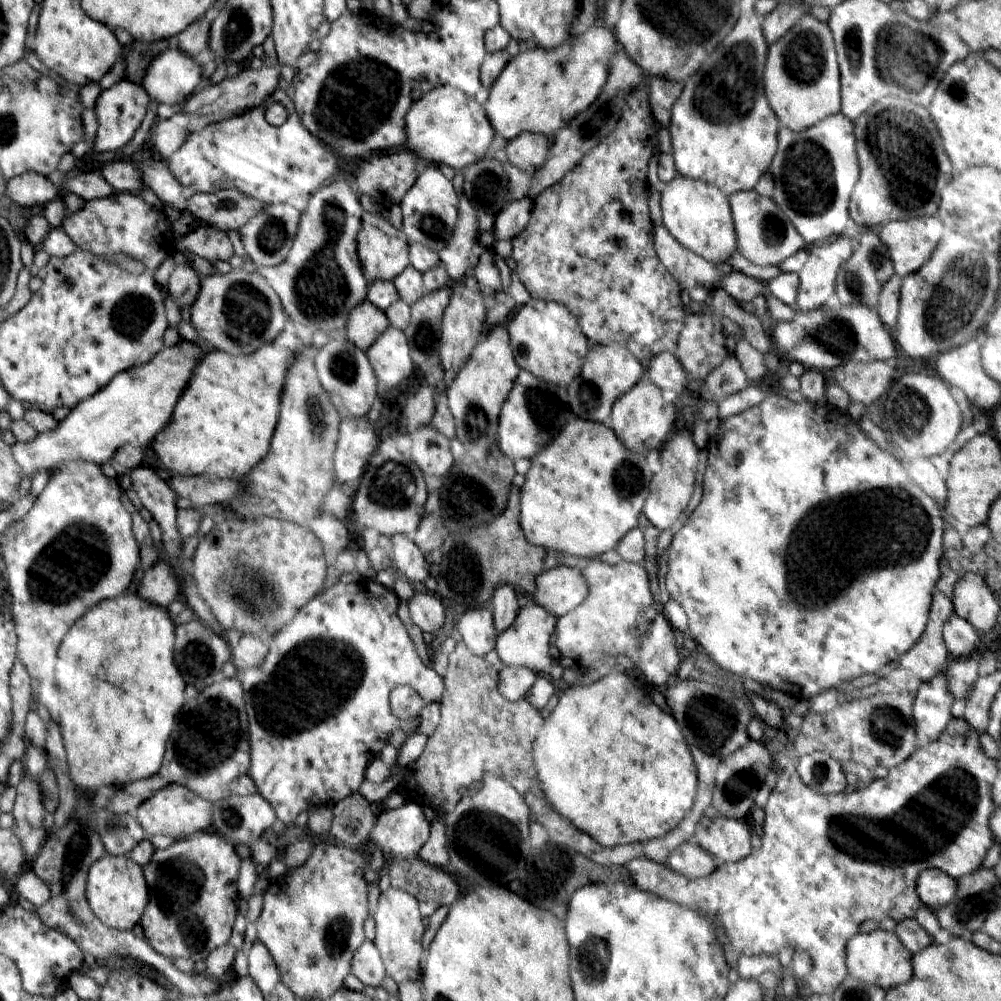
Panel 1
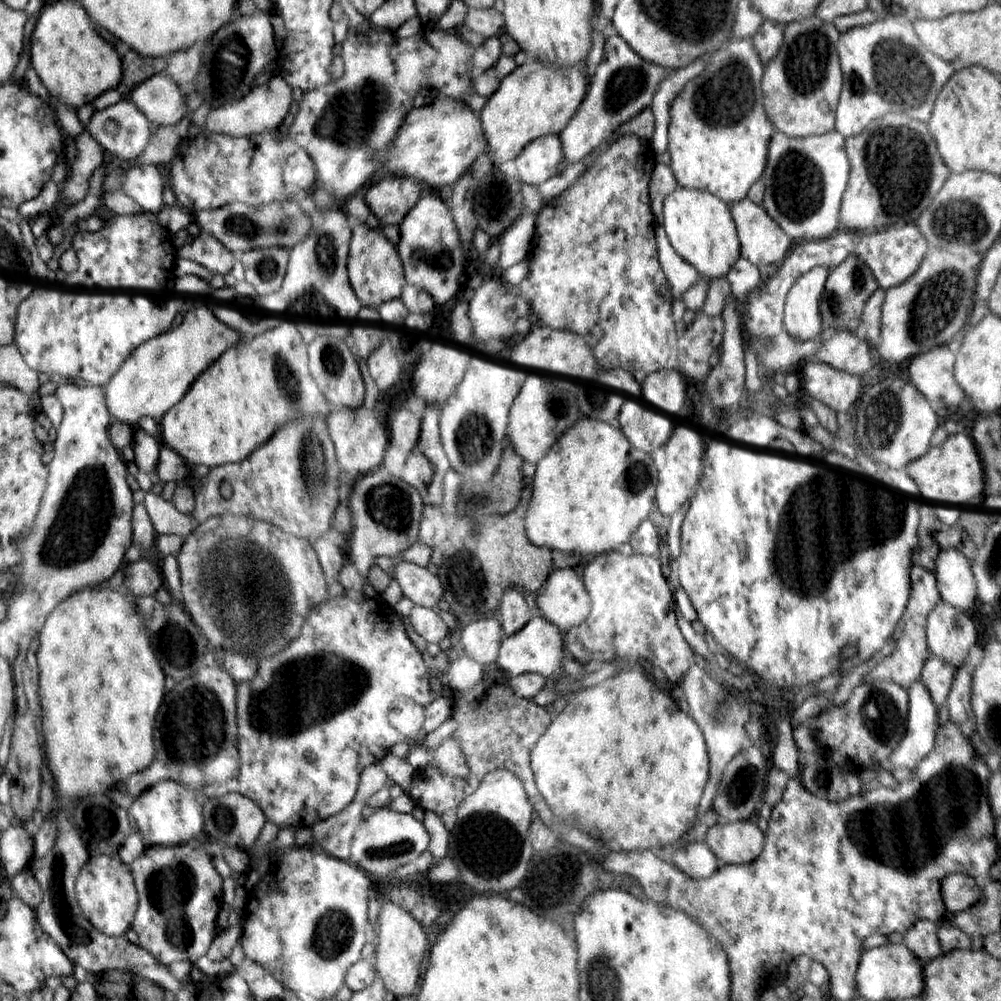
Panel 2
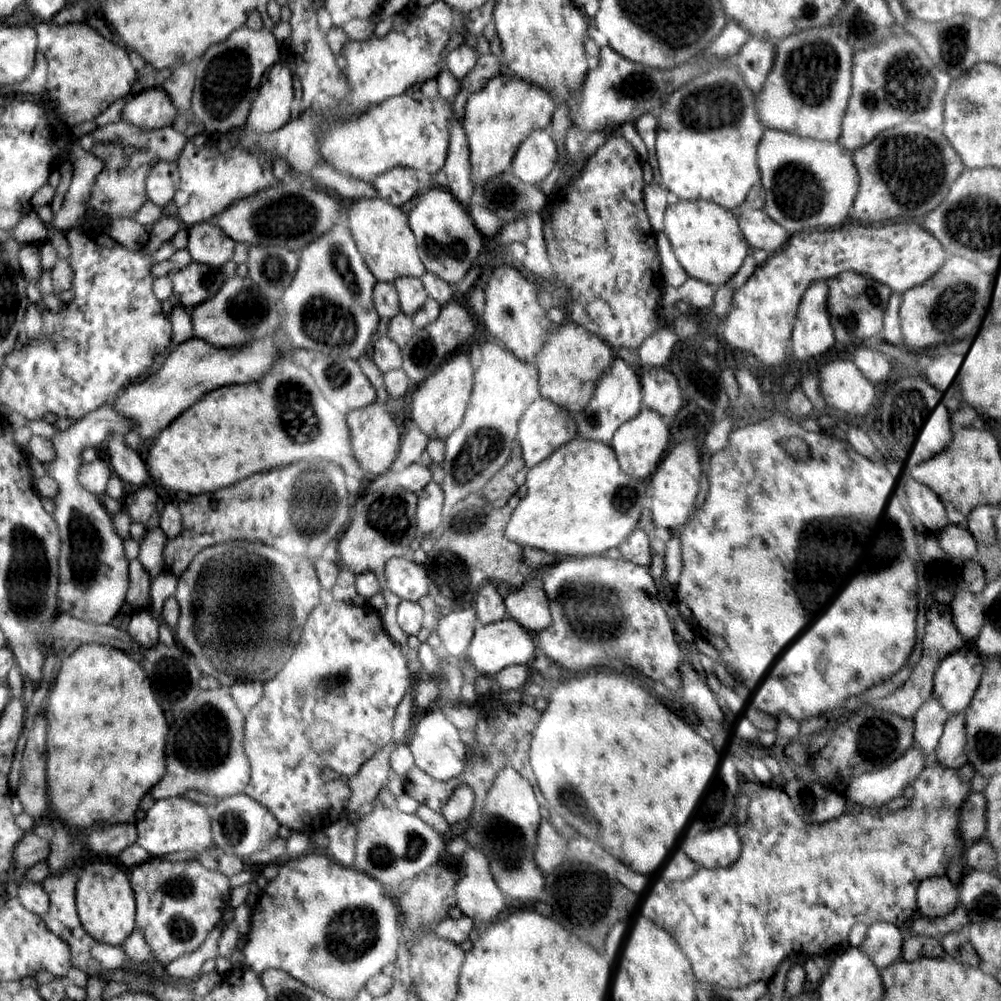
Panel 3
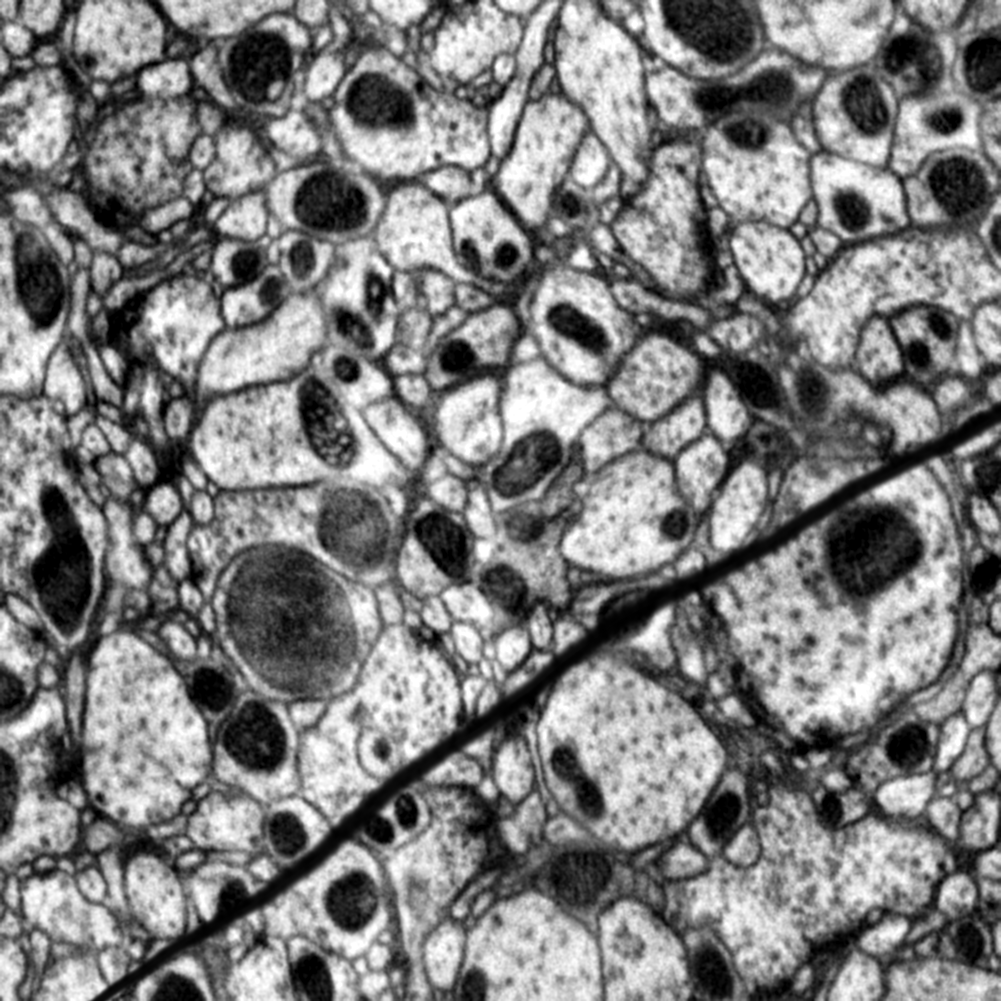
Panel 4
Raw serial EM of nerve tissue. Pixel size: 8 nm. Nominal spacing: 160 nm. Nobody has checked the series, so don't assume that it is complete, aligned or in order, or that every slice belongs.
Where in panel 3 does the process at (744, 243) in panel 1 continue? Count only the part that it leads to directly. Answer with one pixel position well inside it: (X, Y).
(763, 233)

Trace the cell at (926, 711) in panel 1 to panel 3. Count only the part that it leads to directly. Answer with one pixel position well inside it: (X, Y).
(874, 791)

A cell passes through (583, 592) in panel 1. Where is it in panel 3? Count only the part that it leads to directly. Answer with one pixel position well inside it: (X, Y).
(529, 605)

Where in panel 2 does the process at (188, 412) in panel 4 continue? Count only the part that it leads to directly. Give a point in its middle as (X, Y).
(84, 529)

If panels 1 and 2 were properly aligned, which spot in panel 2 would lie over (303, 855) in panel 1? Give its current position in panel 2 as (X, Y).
(298, 861)

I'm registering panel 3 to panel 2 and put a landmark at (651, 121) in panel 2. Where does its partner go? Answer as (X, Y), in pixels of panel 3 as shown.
(644, 125)

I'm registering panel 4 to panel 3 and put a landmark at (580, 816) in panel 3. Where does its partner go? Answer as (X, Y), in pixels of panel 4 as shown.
(576, 786)

